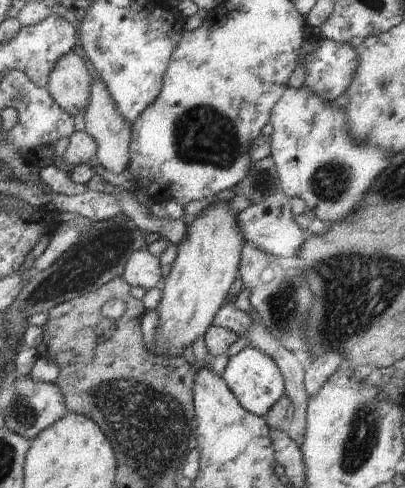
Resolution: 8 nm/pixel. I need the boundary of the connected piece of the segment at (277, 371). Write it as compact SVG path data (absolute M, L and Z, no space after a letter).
M246 347L240 354L231 356L223 377L235 391L240 402L261 417L266 417L288 392L287 378L278 362L256 347Z

